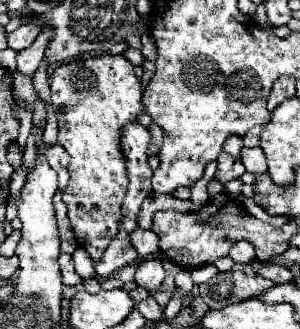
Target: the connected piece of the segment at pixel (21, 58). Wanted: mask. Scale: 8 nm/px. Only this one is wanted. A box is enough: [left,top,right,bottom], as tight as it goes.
[16,30,52,76]

